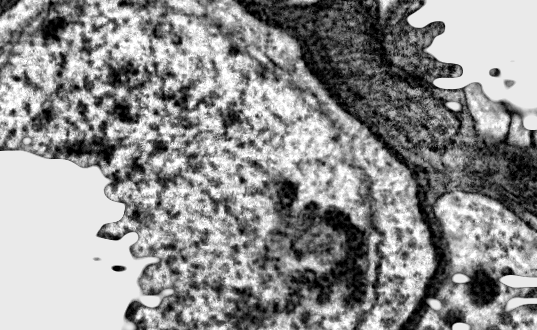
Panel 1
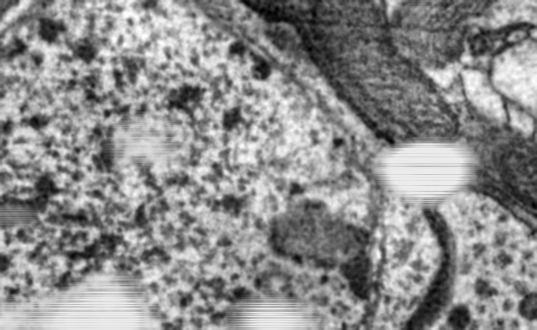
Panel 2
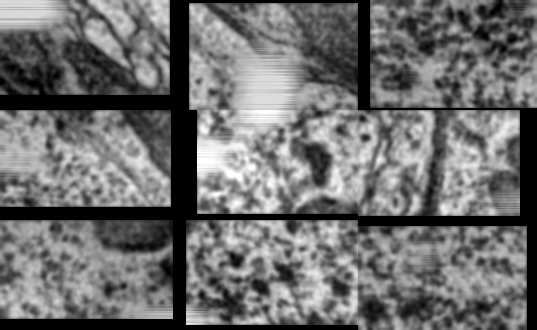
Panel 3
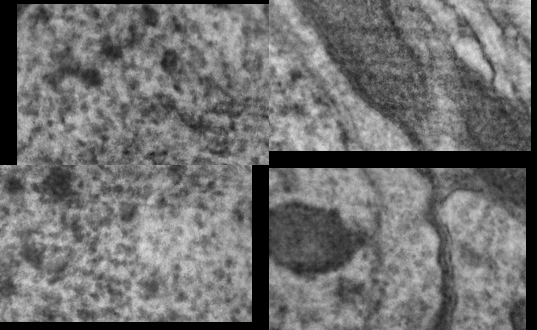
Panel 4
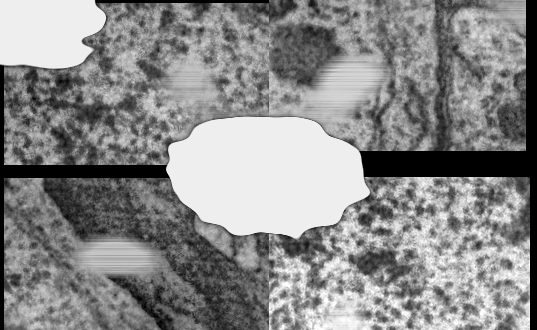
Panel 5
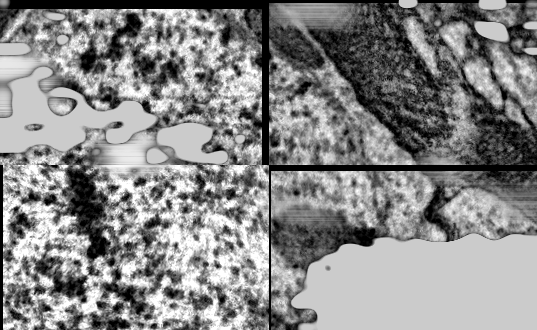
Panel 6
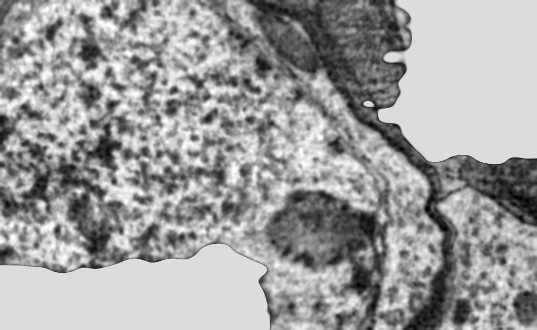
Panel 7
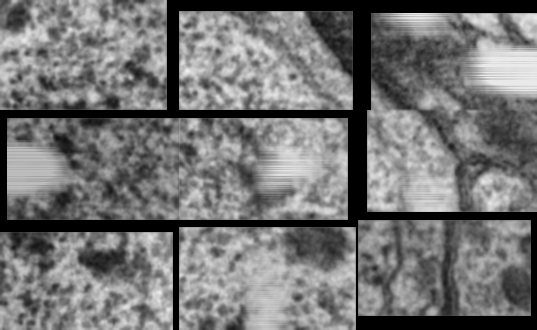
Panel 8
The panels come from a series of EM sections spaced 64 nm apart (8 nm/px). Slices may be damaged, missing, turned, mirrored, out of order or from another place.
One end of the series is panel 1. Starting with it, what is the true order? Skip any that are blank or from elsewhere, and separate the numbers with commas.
1, 2, 7, 6, 4, 3, 5, 8

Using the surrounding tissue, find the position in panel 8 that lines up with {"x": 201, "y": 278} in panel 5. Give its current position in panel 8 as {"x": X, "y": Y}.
{"x": 482, "y": 108}

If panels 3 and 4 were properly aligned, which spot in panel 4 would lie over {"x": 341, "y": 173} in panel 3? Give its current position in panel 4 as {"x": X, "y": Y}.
{"x": 310, "y": 183}

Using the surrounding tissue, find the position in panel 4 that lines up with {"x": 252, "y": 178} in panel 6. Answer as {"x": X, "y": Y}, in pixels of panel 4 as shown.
{"x": 231, "y": 173}

